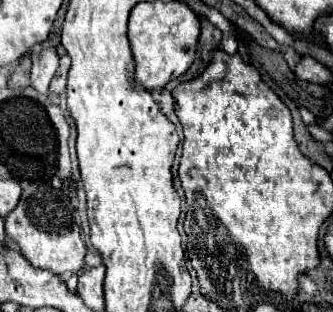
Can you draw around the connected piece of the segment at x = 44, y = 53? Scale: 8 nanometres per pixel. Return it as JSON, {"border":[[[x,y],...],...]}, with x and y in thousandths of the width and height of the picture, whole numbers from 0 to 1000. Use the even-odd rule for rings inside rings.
{"border":[[[105,154],[93,167],[99,218],[93,218],[93,276],[117,301],[141,301],[147,263],[177,212],[177,179],[159,154]]]}

